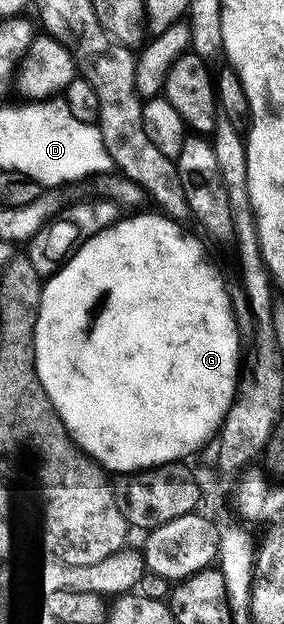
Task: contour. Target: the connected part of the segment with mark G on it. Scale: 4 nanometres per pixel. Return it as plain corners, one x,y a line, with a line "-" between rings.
137,211
116,220
109,228
83,241
69,255
68,261
43,281
40,289
40,305
34,330
34,354
38,378
50,398
56,413
64,419
64,425
73,440
85,454
97,460
109,473
131,474
143,468
157,468
160,464
174,464
192,456
208,439
215,437
223,426
227,412
236,398
237,381
242,373
242,355
239,348
238,326
228,293
229,285
208,257
204,244
196,236
184,232
173,217
159,211

